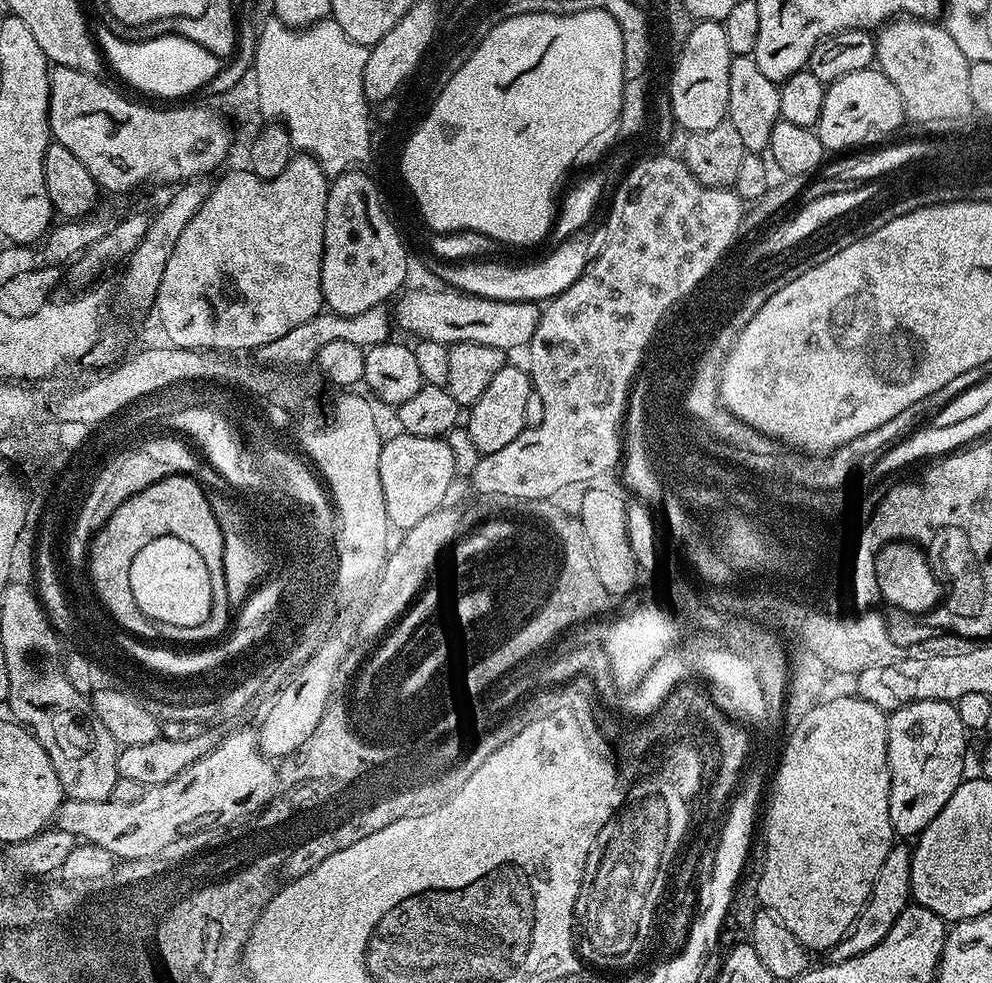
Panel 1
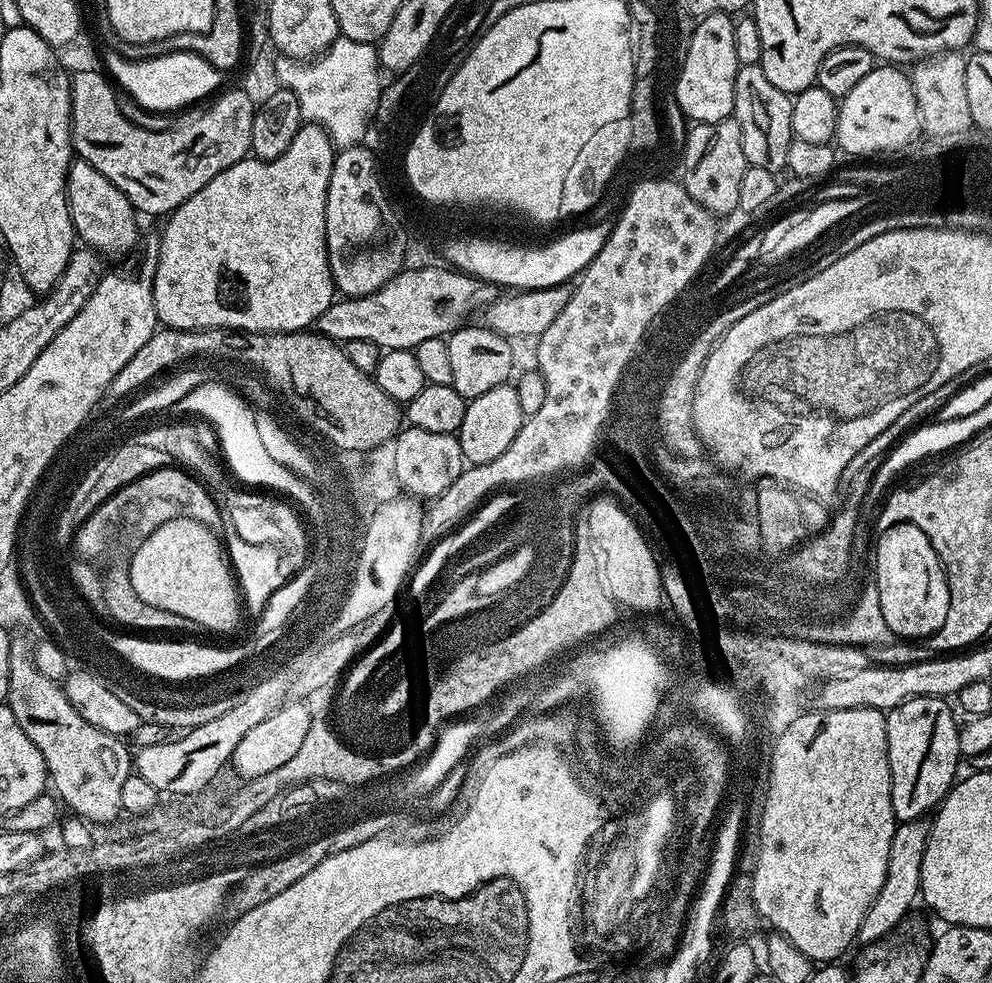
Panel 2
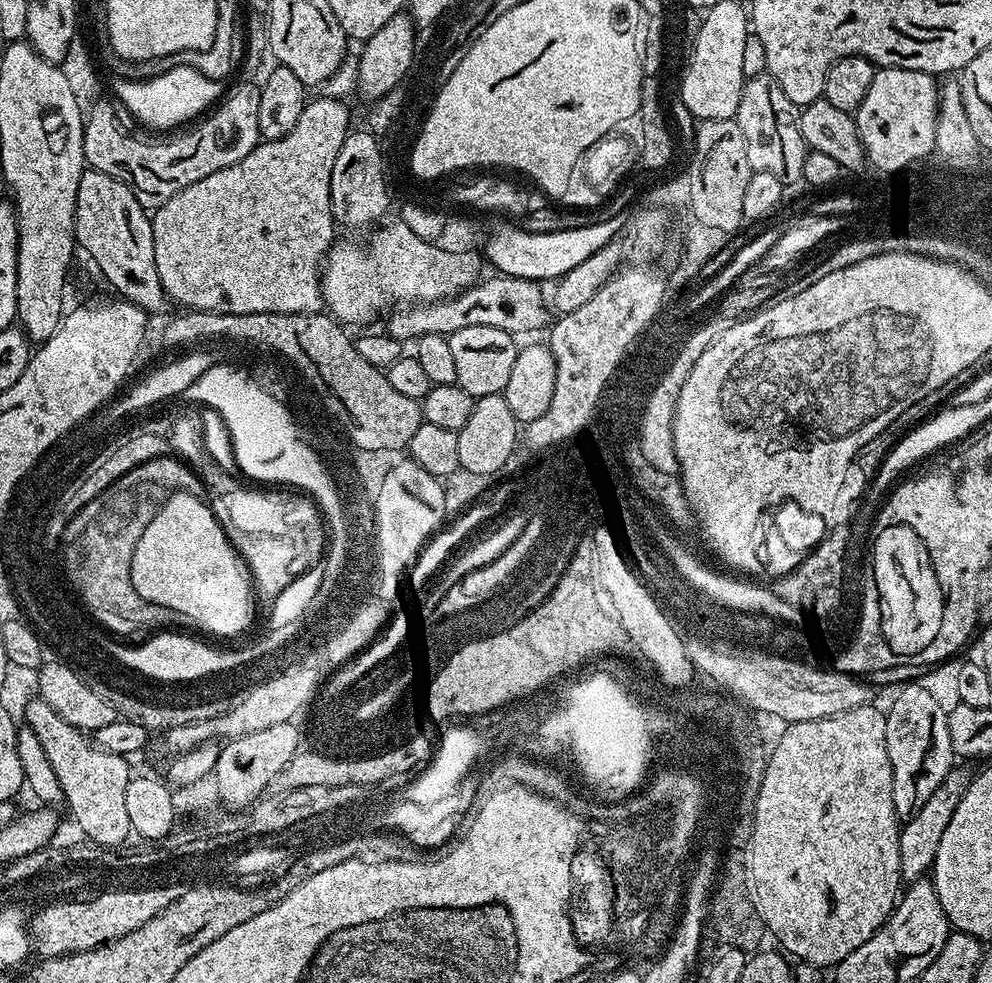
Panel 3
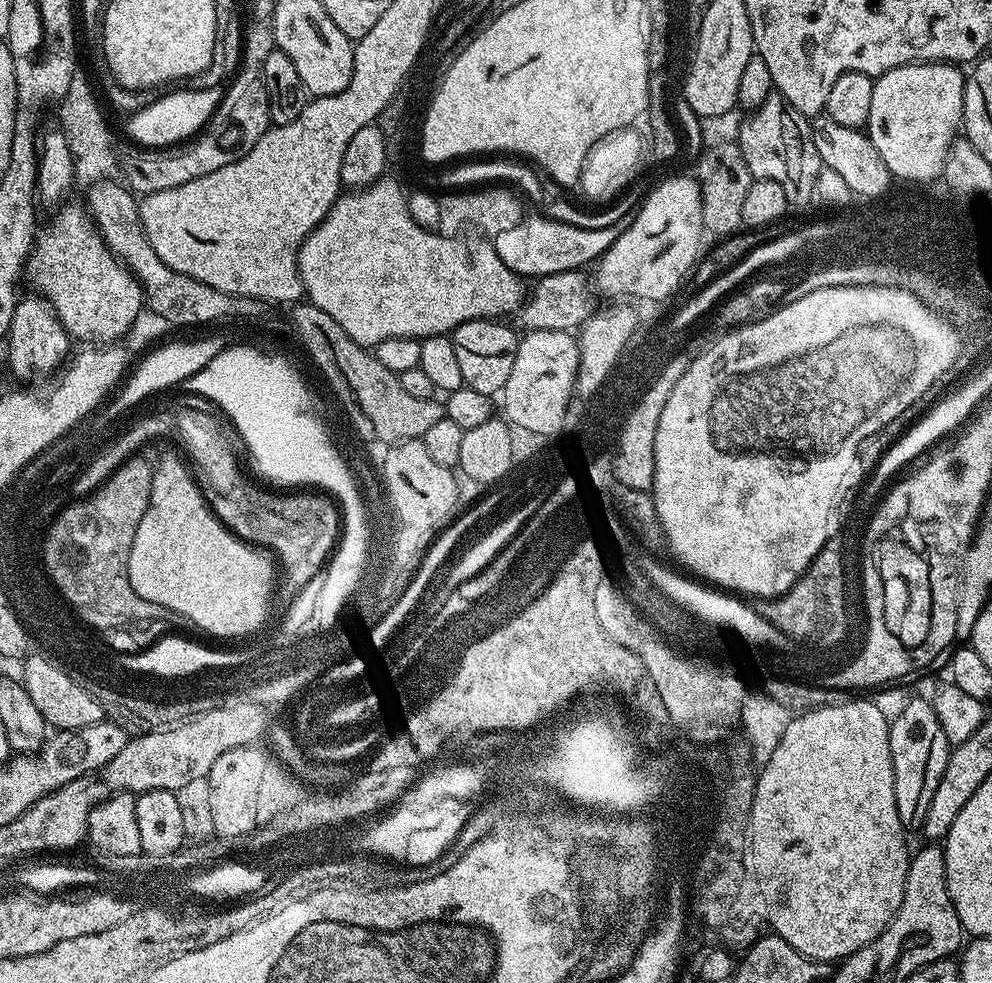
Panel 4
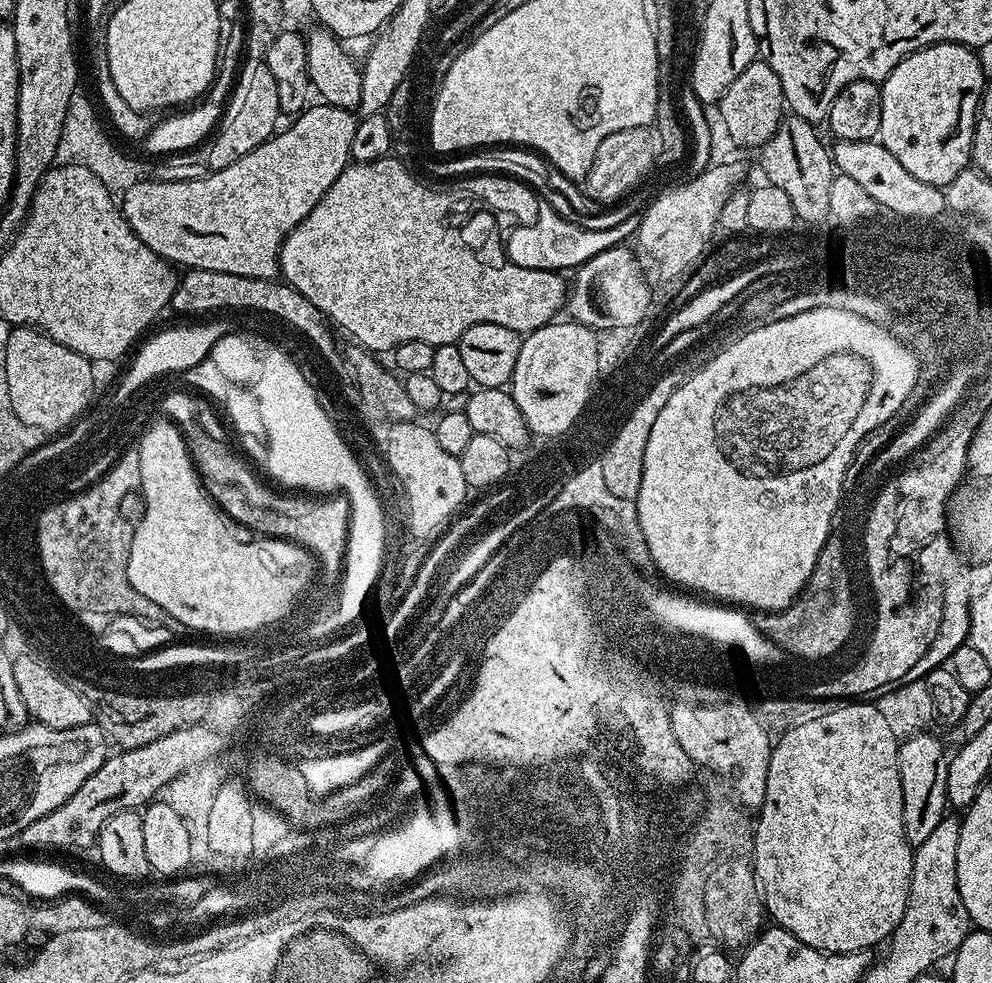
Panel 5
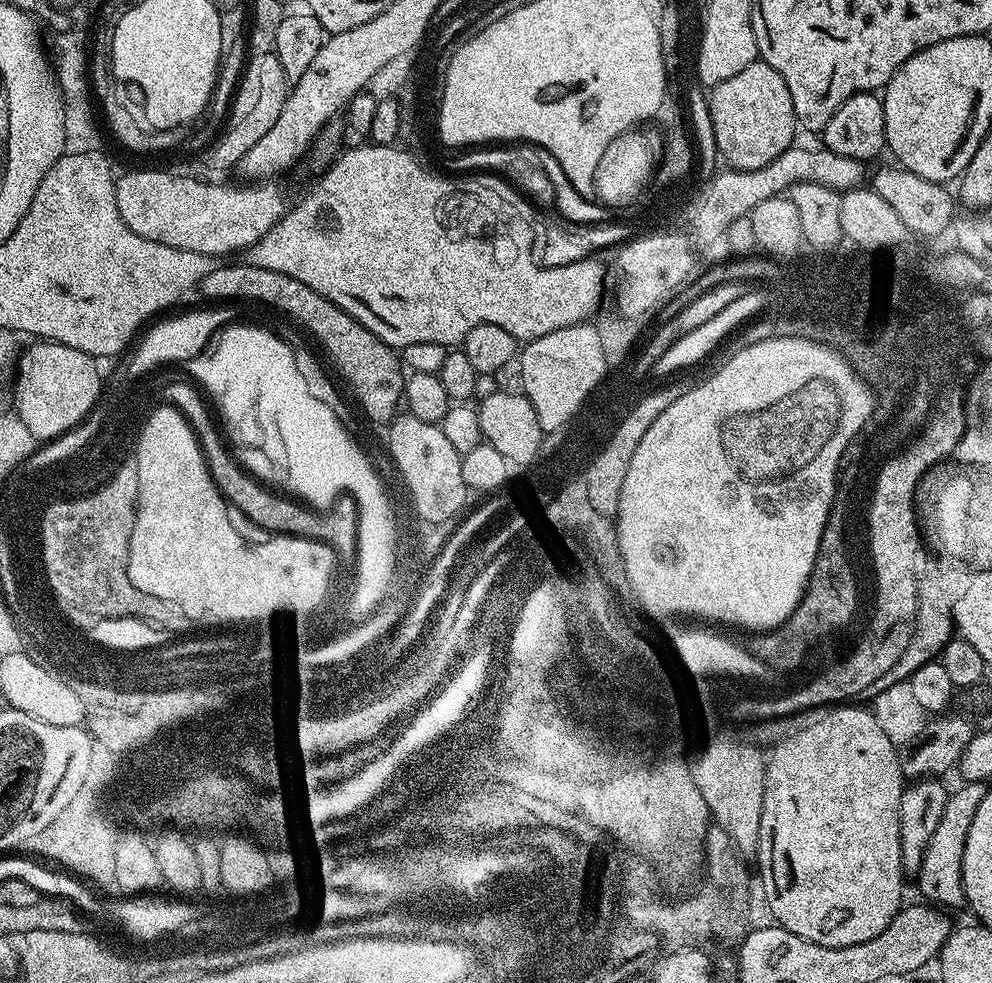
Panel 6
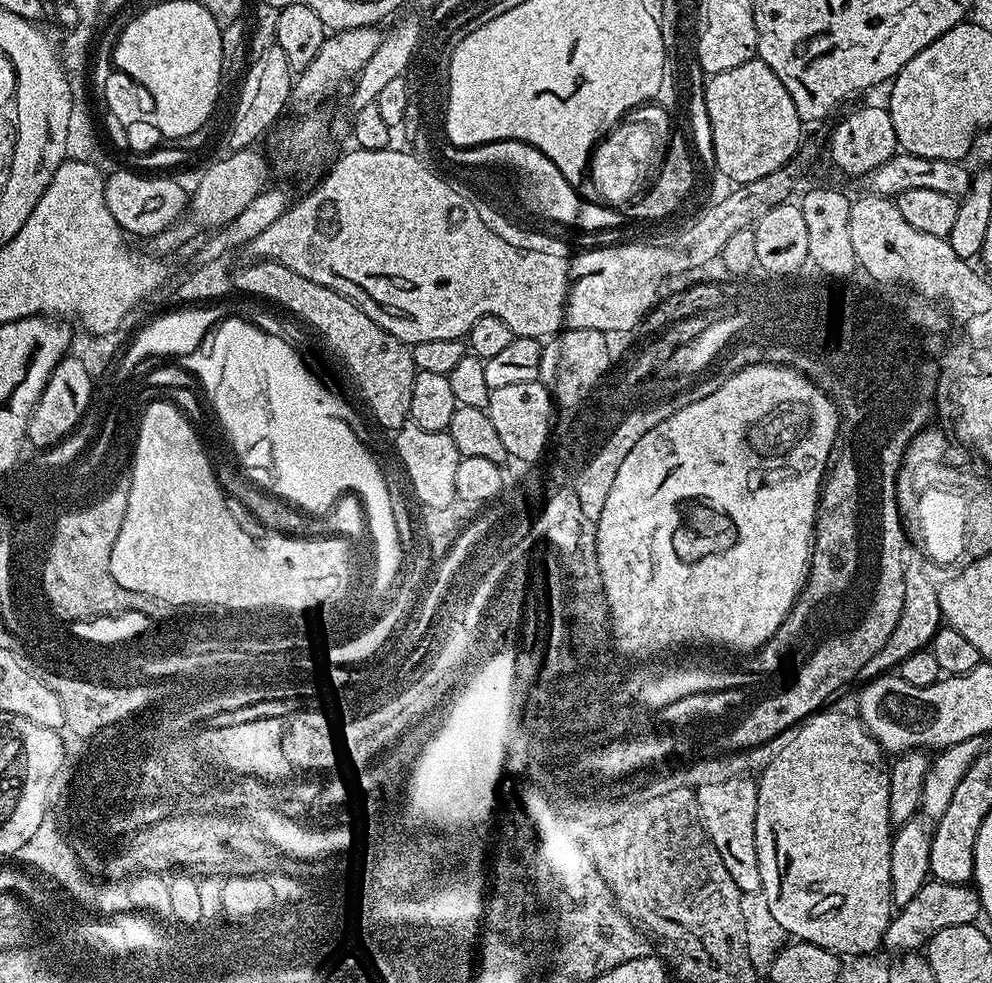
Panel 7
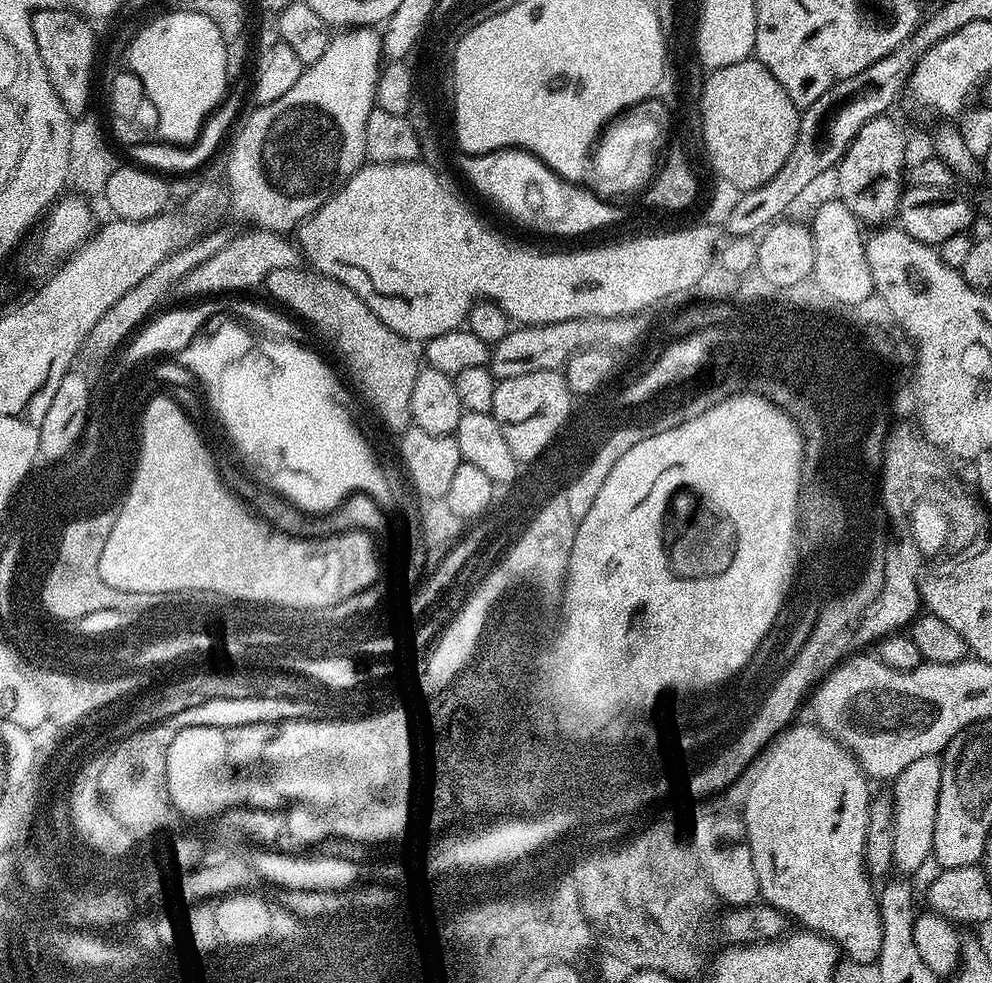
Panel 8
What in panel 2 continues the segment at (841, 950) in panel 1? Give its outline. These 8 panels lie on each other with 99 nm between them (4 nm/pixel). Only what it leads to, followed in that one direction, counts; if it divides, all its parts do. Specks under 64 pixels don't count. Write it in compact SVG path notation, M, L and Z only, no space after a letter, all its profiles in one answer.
M924 818L897 823L894 838L890 842L886 882L882 882L882 890L878 890L878 898L874 898L870 910L866 910L866 918L862 918L862 926L856 935L861 945L876 944L893 935L905 923L903 920L907 918L908 911L915 906L916 900L918 904L921 899L922 854L926 854L926 842L930 838L931 829L931 823Z

